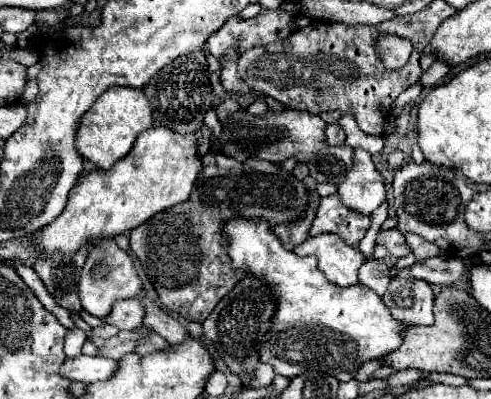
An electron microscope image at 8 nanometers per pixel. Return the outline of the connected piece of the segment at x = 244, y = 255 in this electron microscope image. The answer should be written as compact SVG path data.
M230 219L226 223L226 239L230 239L228 255L234 269L242 267L252 275L264 277L276 291L278 317L272 323L272 343L264 343L260 351L260 359L270 363L276 375L292 379L302 371L316 369L340 381L350 381L362 363L380 359L402 345L402 333L408 325L394 319L374 291L360 283L346 289L328 283L312 257L298 257L284 249L280 239L260 219Z

